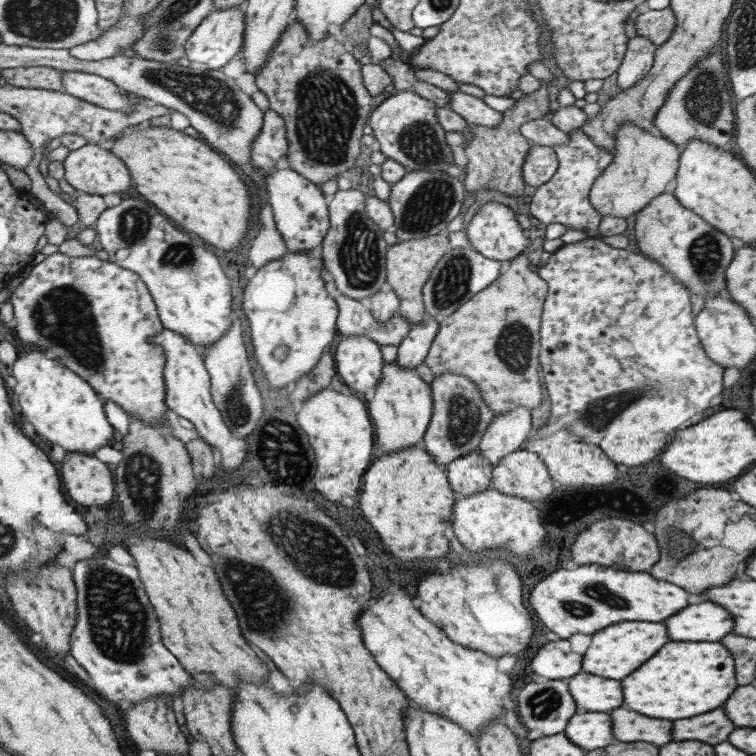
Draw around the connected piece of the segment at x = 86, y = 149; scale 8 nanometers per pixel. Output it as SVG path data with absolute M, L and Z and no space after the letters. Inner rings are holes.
M91 142L76 150L69 151L62 163L65 181L80 194L87 193L99 196L109 194L109 192L119 194L132 183L128 170L121 159L118 159L111 151L100 148Z

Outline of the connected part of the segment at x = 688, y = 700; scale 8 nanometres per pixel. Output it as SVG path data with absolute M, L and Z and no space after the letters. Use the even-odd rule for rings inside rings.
M667 642L655 656L621 680L623 704L651 718L689 718L721 706L735 688L733 660L719 642Z

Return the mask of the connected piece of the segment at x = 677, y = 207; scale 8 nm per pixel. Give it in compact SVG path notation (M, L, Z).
M668 188L657 197L653 197L640 211L635 214L634 236L639 254L655 261L677 281L690 294L699 294L705 299L725 289L725 269L733 256L733 244L723 232L709 226L695 211L681 206L675 195Z

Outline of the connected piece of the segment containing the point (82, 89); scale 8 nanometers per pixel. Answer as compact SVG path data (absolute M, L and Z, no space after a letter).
M63 70L59 73L61 73L59 77L61 77L63 92L71 96L89 104L97 104L101 108L121 110L123 114L133 110L133 103L125 97L124 90L110 80L87 72Z

